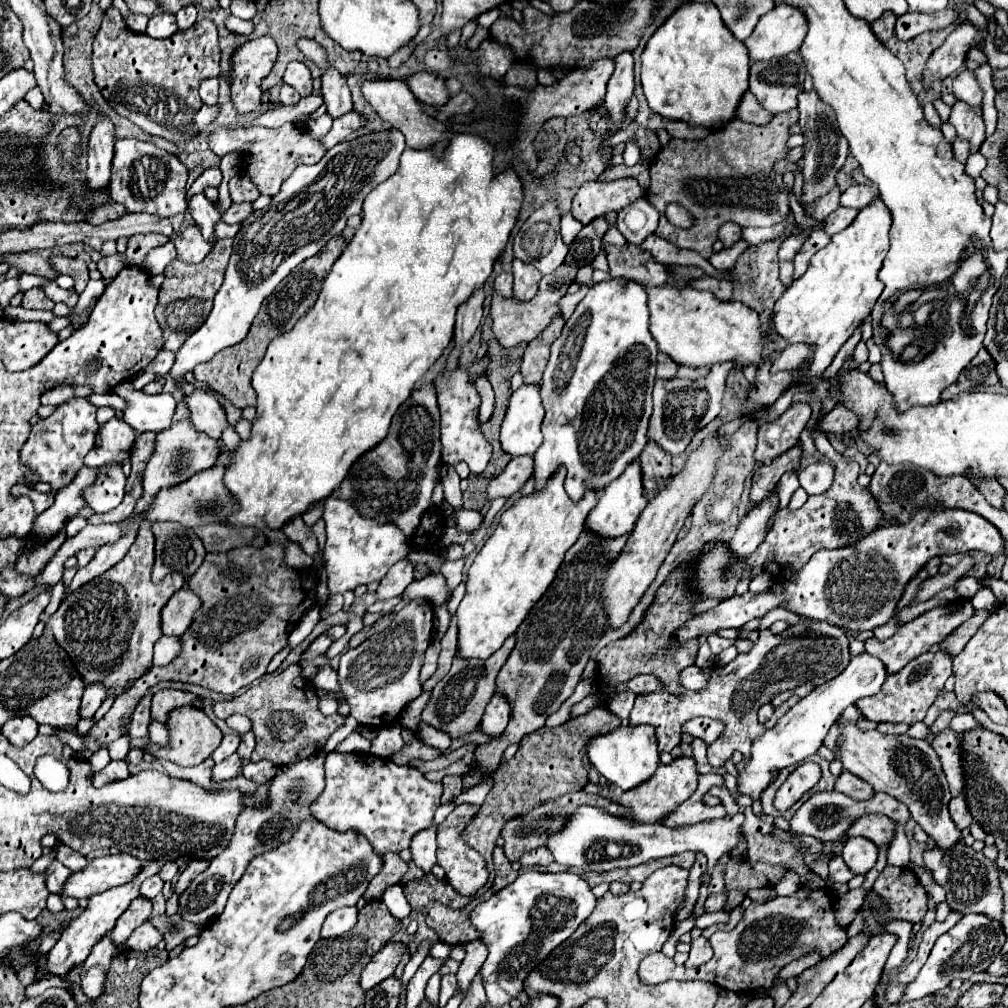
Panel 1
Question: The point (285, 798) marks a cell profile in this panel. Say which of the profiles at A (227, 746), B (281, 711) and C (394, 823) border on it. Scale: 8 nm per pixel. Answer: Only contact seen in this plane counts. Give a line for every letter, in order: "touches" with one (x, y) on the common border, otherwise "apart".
A: apart
B: touches (299, 760)
C: touches (322, 790)

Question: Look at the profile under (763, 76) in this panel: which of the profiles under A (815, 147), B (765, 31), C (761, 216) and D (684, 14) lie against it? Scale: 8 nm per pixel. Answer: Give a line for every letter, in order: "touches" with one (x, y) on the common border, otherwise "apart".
A: touches (797, 98)
B: touches (775, 57)
C: touches (785, 111)
D: touches (748, 76)

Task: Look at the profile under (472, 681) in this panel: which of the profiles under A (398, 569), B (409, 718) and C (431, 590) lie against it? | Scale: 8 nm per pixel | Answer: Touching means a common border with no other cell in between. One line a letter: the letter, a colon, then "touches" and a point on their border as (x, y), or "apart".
A: apart
B: touches (425, 705)
C: apart

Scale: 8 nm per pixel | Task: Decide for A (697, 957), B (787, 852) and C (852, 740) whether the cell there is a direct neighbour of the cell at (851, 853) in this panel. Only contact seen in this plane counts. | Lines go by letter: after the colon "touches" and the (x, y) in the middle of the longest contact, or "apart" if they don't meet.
A: apart
B: apart
C: apart

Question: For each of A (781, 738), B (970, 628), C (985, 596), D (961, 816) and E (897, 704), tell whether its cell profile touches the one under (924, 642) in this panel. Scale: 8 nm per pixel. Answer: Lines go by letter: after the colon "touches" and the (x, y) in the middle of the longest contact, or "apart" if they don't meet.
A: touches (880, 660)
B: touches (957, 627)
C: touches (972, 605)
D: apart
E: touches (908, 663)

